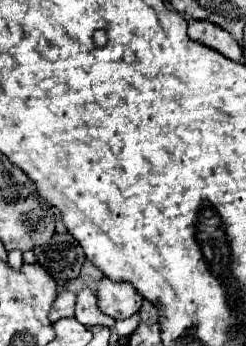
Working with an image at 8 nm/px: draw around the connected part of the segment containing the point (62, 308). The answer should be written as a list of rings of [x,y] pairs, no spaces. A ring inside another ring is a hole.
[[[61,291],[57,301],[53,303],[51,307],[51,313],[49,313],[49,319],[55,323],[63,317],[73,317],[75,313],[75,293],[69,293],[69,291]]]

